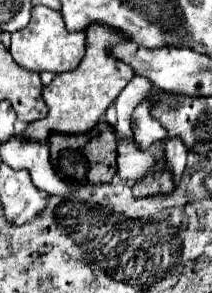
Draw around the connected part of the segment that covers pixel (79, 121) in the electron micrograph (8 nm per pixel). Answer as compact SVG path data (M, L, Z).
M92 22L86 30L86 36L86 56L80 60L76 70L56 74L50 86L42 90L42 98L48 106L48 116L44 120L28 124L28 128L22 132L24 138L42 142L48 140L48 134L52 134L52 130L60 134L80 134L84 130L92 130L92 126L96 126L96 122L102 120L106 108L134 78L134 70L128 64L120 62L118 58L112 58L112 54L108 52L110 46L126 40L122 32L116 32L114 28L100 22Z

